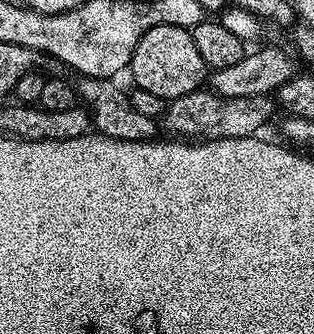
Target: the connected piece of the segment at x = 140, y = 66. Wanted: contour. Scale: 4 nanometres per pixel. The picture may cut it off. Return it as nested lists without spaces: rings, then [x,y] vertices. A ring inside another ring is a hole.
[[[167,24],[156,26],[142,35],[130,59],[128,72],[134,75],[133,87],[148,90],[167,102],[199,91],[208,76],[204,58],[200,58],[196,42],[190,37],[190,29]]]

